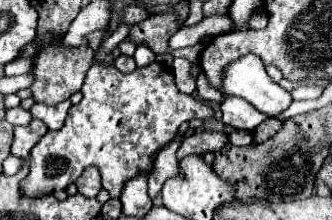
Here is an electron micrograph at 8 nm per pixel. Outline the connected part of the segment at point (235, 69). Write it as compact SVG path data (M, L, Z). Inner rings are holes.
M242 56L226 68L224 96L240 96L270 118L276 118L292 104L290 92L270 80L256 56Z

